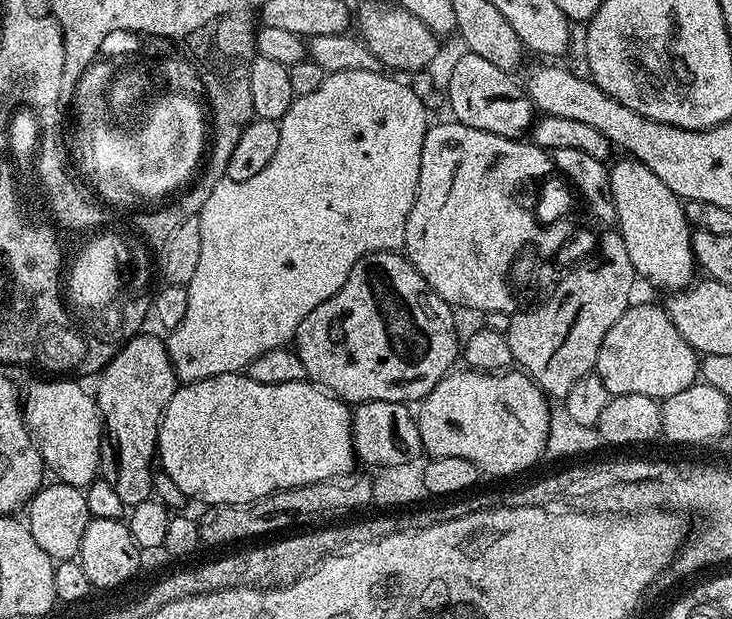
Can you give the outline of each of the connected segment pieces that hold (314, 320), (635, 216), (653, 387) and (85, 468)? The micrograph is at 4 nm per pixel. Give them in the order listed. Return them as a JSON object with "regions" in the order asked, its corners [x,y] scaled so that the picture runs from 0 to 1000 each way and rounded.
{"regions":[[[[545,405],[503,407],[495,417],[489,417],[489,423],[484,423],[484,436],[478,436],[467,468],[462,468],[462,475],[456,475],[456,481],[445,481],[445,488],[440,488],[440,494],[429,494],[429,501],[423,501],[423,507],[418,507],[418,514],[413,514],[404,535],[402,567],[407,572],[407,578],[413,578],[417,609],[425,619],[463,640],[471,649],[500,646],[520,646],[540,653],[572,649],[587,637],[587,630],[593,630],[593,624],[598,624],[604,609],[619,599],[622,588],[617,586],[626,582],[626,548],[622,536],[619,499],[619,493],[611,491],[586,462],[582,449],[577,449],[577,443],[571,443],[571,436],[557,422],[556,412],[548,410]]],[[[862,255],[847,257],[852,258],[844,260],[842,267],[837,263],[831,279],[842,334],[840,367],[855,391],[855,404],[861,409],[861,423],[866,423],[870,447],[876,454],[887,452],[896,465],[928,468],[941,464],[948,452],[945,433],[949,435],[952,425],[951,415],[945,412],[947,370],[934,349],[934,333],[929,318],[918,312],[915,300],[907,299],[888,273],[877,268],[877,262]]],[[[865,489],[833,527],[817,565],[813,606],[822,611],[832,641],[850,637],[883,637],[898,649],[937,630],[954,614],[954,570],[926,540],[921,520],[906,496]]],[[[60,611],[56,620],[44,620],[38,627],[38,640],[31,641],[33,683],[38,687],[38,700],[44,704],[44,716],[55,730],[64,761],[71,763],[83,782],[94,782],[102,788],[119,788],[133,774],[137,759],[137,725],[143,706],[142,682],[137,677],[137,664],[131,654],[130,638],[120,633],[109,620],[93,614],[98,611]]]]}

